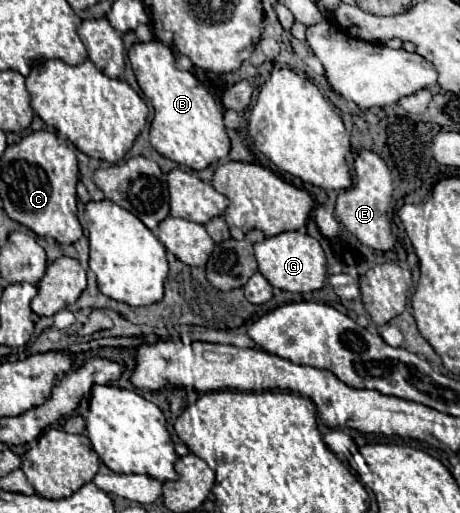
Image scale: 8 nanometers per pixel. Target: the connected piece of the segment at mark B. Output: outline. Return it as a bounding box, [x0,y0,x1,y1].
[128,41,230,171]

